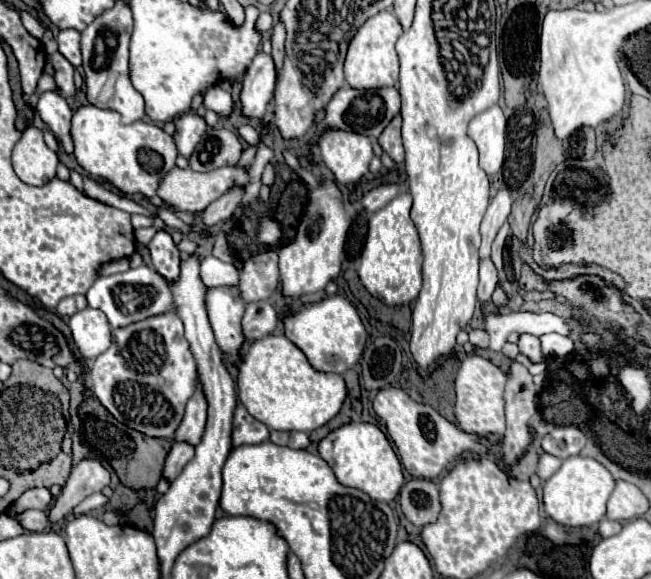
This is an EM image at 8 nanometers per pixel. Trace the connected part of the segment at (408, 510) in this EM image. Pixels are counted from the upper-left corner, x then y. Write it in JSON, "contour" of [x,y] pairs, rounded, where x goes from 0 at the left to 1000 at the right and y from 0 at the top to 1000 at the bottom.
{"contour":[[[628,829],[613,850],[619,891],[641,912],[665,905],[677,884],[674,846],[662,829]]]}

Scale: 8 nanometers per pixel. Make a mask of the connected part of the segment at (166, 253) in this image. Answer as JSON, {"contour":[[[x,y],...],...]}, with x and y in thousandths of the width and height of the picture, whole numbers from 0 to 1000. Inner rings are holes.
{"contour":[[[241,401],[238,411],[229,418],[229,435],[232,435],[232,449],[235,449],[235,463],[260,487],[266,491],[266,484],[272,484],[275,466],[278,466],[278,446],[275,446],[275,432],[266,421],[263,408],[257,401]]]}

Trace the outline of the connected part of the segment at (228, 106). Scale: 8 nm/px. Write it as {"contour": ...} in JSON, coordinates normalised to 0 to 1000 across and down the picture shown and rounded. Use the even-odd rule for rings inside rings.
{"contour":[[[327,149],[315,169],[312,169],[312,183],[318,190],[327,190],[336,204],[352,204],[361,190],[361,180],[358,180],[358,169],[352,159],[346,159],[343,152],[336,149]]]}

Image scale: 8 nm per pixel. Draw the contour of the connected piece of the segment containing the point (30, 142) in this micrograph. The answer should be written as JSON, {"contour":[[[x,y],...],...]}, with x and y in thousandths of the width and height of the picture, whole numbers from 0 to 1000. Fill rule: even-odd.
{"contour":[[[45,218],[20,256],[20,294],[45,321],[69,321],[84,307],[91,273],[72,256],[66,225]]]}

